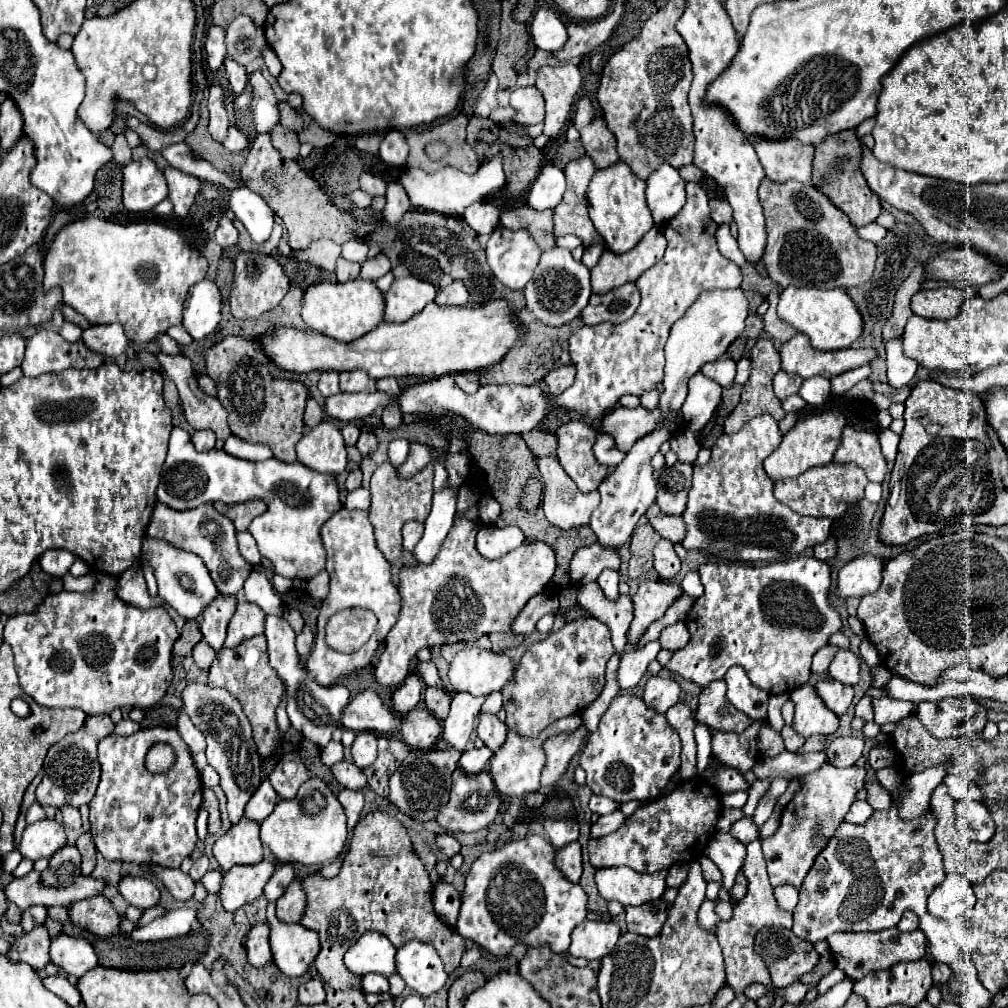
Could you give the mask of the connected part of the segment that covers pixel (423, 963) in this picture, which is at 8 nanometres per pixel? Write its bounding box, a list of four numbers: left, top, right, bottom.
[396,941,448,997]

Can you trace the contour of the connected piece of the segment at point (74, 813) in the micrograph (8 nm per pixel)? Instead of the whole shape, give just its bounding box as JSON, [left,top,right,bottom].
[60,805,82,829]

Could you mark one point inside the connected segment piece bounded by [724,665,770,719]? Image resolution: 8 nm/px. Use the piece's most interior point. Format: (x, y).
(741, 693)

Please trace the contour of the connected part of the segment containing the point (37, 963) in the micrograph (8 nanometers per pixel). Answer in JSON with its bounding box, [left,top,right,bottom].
[8,925,50,969]

